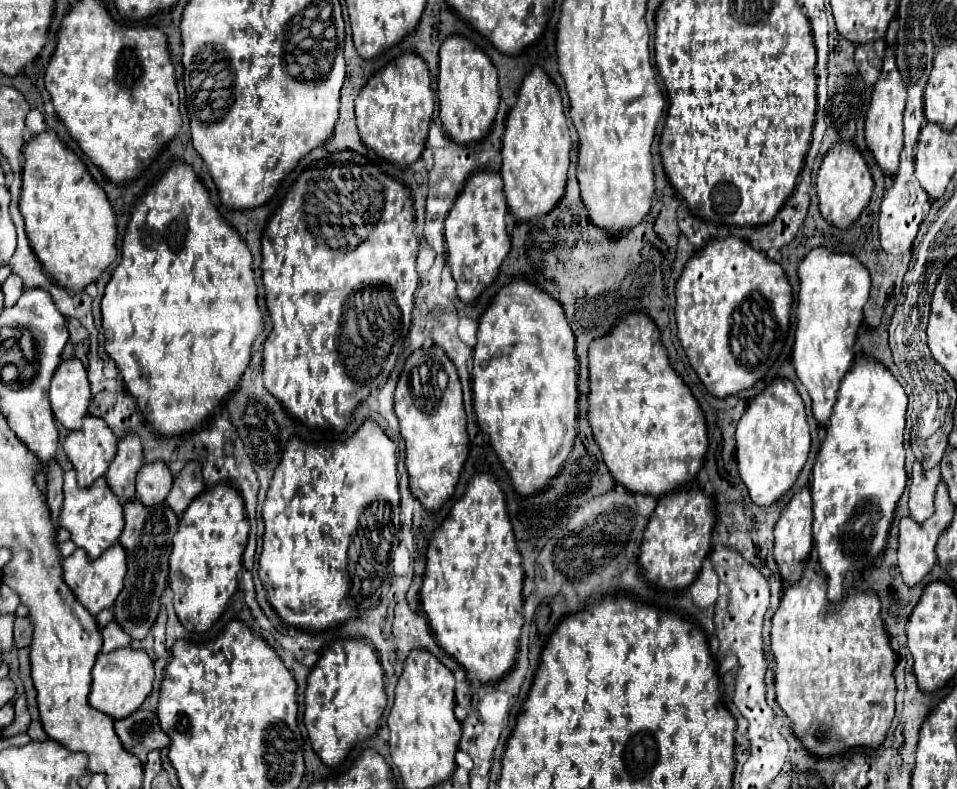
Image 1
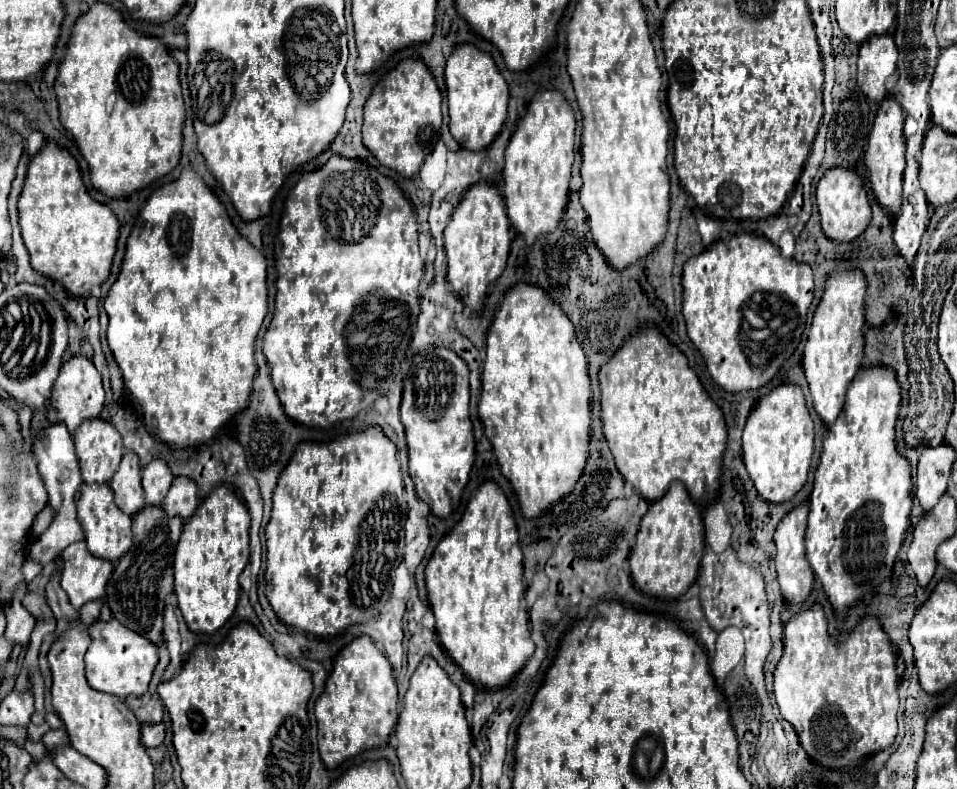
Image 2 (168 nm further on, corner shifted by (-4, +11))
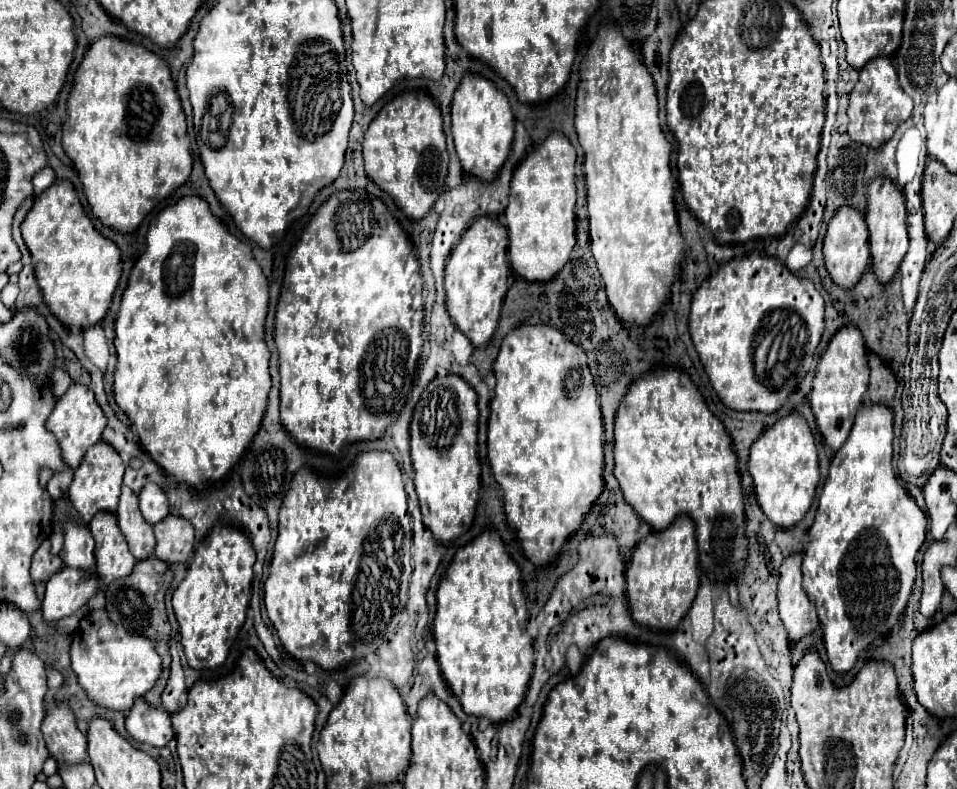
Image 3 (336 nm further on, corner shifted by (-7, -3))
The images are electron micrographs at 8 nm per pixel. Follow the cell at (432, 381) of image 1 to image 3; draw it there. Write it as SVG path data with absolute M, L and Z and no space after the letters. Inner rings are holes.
M459 375L435 377L427 383L411 419L411 461L423 525L439 543L463 535L473 521L479 499L477 459L477 393Z

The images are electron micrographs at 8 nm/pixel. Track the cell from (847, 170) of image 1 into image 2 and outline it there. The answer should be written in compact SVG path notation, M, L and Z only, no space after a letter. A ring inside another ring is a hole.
M834 167L826 171L826 175L822 177L816 189L816 203L820 211L822 231L826 233L826 237L838 243L850 243L852 239L860 237L866 231L872 217L864 179L856 171L850 171L844 167Z

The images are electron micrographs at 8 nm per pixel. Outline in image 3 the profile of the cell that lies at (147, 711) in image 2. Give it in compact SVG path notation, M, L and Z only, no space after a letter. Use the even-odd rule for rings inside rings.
M149 555L147 559L141 559L135 563L133 571L129 577L121 579L121 581L113 581L111 585L105 587L105 597L107 597L107 615L109 619L113 619L113 623L121 623L125 627L125 631L129 631L131 635L143 635L147 637L159 651L159 655L165 661L165 671L161 673L159 681L155 683L153 691L149 691L149 695L145 695L145 701L153 707L161 705L161 693L167 685L169 673L167 673L167 661L169 661L169 633L171 633L171 625L165 613L165 593L169 589L173 581L173 565L167 561L161 561L157 555Z

